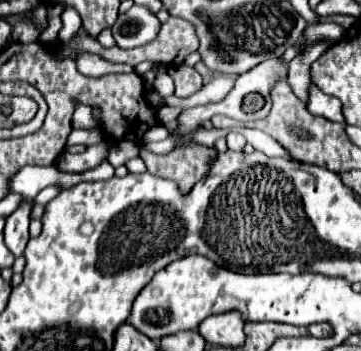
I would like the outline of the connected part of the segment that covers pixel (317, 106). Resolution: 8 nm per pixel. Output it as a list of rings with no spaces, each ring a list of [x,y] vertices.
[[[310,84],[310,94],[308,94],[306,108],[310,110],[310,114],[315,116],[322,116],[332,122],[345,122],[340,100],[332,98],[332,96],[326,96],[314,84]]]

